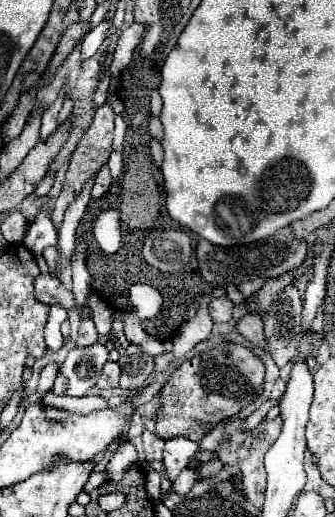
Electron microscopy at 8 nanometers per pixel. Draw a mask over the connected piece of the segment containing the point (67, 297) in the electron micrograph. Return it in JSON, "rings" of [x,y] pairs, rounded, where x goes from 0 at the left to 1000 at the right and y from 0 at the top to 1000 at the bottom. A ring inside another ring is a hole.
{"rings":[[[122,530],[110,542],[104,542],[104,569],[110,569],[110,580],[134,584],[134,588],[176,588],[188,592],[194,600],[212,600],[212,596],[230,596],[230,584],[224,584],[224,573],[212,561],[200,561],[176,538],[152,534],[152,530]]]}

